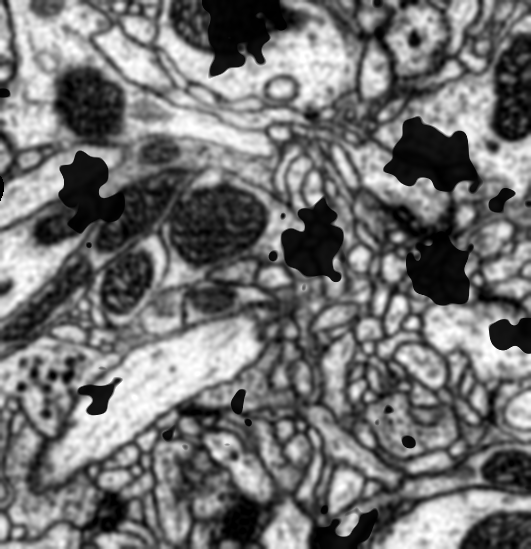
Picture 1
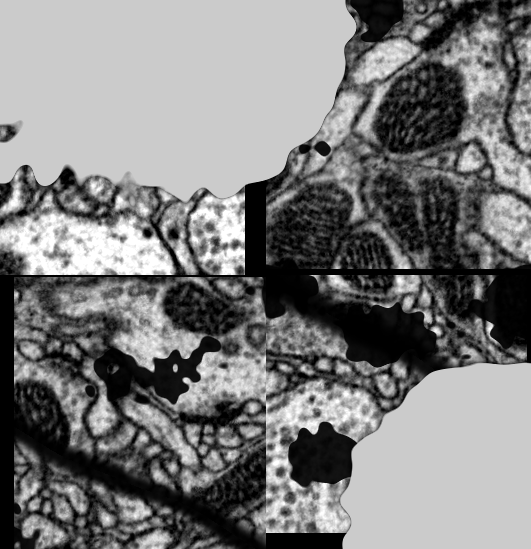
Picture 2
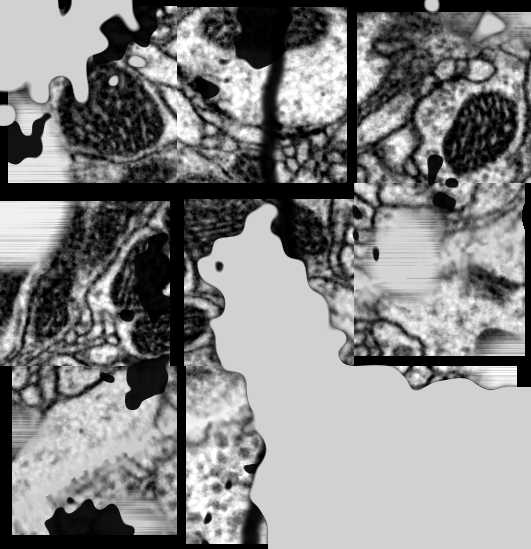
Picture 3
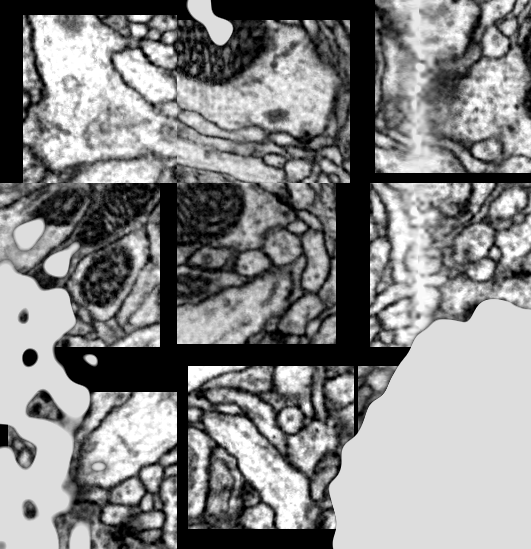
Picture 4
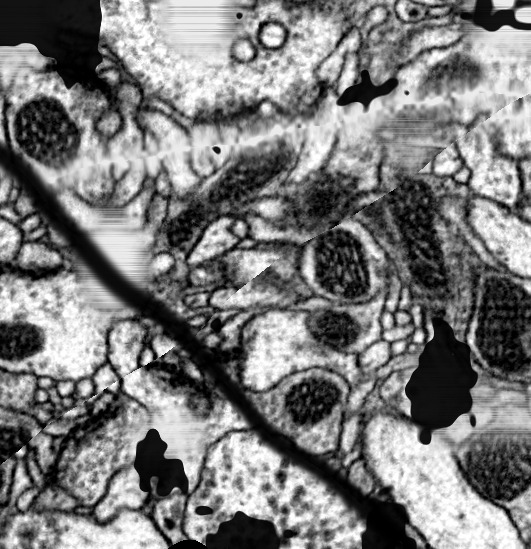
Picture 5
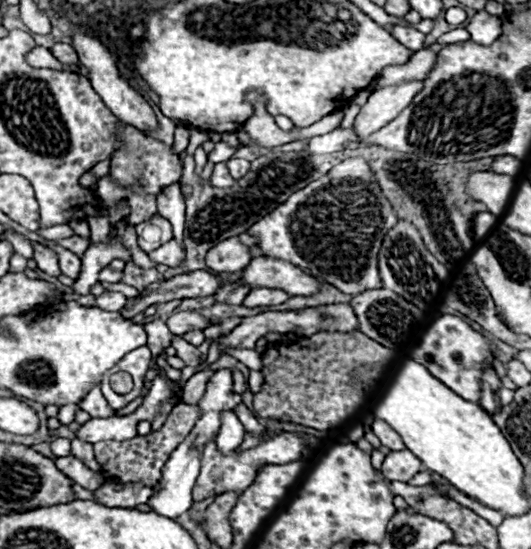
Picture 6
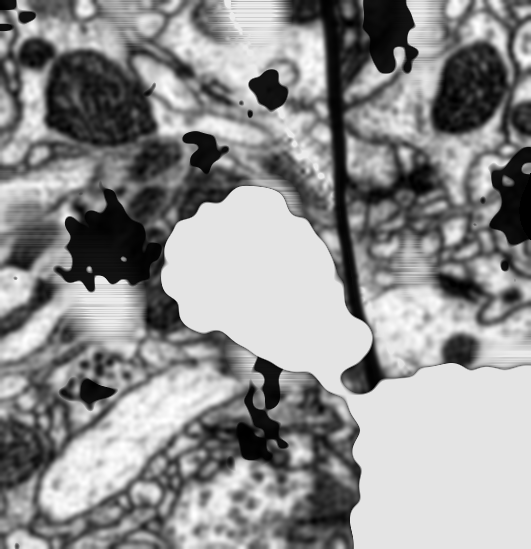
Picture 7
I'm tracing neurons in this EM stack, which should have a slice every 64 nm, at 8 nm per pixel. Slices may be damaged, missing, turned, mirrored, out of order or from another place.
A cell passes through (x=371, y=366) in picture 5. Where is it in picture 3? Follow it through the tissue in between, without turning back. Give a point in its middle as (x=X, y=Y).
(x=108, y=354)

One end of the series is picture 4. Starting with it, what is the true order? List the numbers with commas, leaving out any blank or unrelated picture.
4, 1, 7, 6, 3, 2, 5

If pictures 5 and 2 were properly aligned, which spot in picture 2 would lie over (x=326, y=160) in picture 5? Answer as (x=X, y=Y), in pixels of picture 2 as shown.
(x=321, y=177)

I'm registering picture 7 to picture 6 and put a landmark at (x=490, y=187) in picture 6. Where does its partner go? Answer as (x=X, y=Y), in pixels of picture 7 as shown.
(x=58, y=177)

